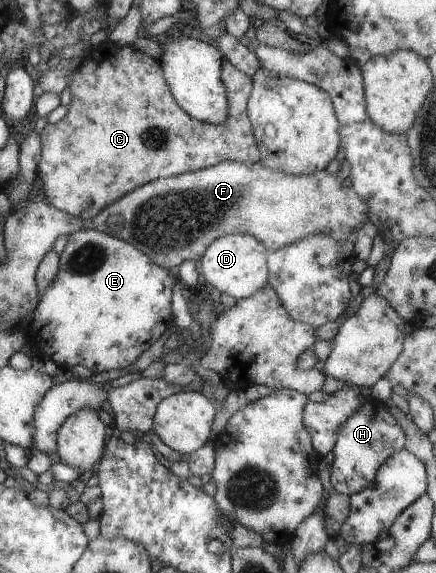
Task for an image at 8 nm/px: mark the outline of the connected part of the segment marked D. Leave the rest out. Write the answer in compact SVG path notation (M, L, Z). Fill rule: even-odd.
M229 233L215 239L200 256L199 272L204 280L220 293L237 299L250 297L268 279L266 256L269 251L253 236L245 233Z

